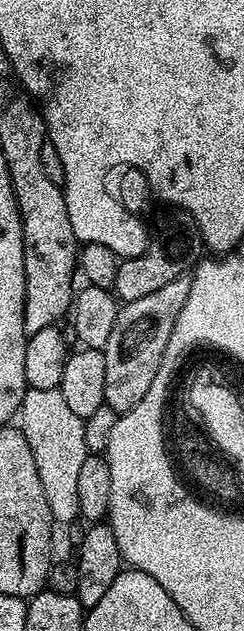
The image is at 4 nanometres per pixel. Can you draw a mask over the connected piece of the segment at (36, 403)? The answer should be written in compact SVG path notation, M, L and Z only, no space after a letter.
M29 388L21 403L19 427L27 438L27 446L31 446L35 467L39 470L39 482L43 485L43 494L47 497L47 506L51 506L54 521L61 525L77 520L80 517L79 470L91 454L84 437L85 421L69 409L60 388Z

